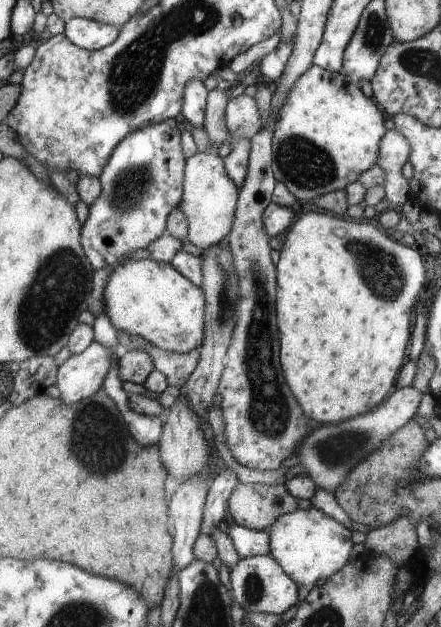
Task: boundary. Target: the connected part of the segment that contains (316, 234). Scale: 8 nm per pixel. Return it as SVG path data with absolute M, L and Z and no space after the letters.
M308 212L289 225L285 239L278 243L279 291L275 309L279 321L280 363L304 415L318 425L337 424L380 405L406 361L410 309L424 285L424 267L416 251L394 243L380 230L364 219L354 223L324 212Z

